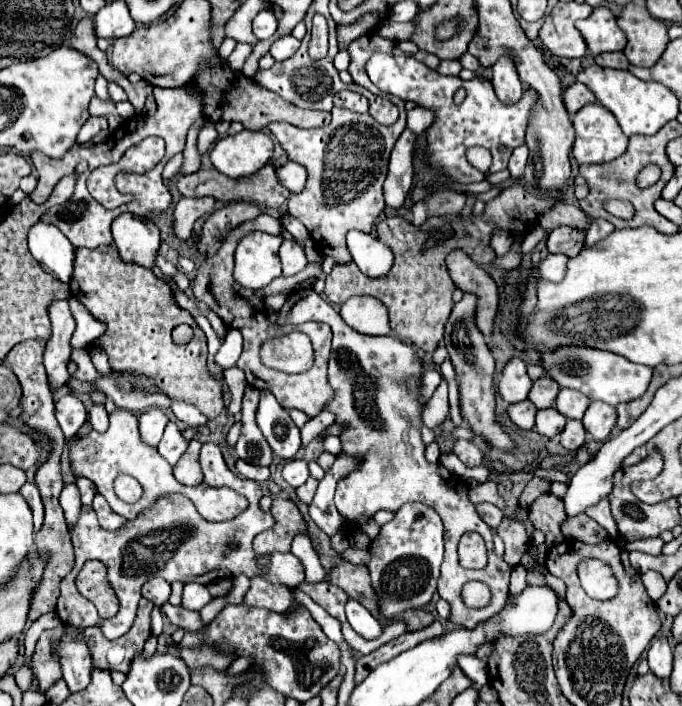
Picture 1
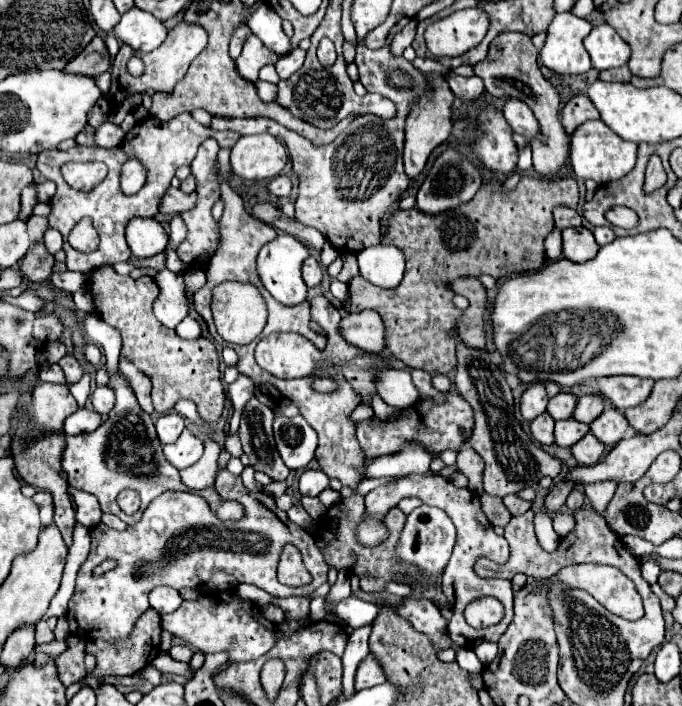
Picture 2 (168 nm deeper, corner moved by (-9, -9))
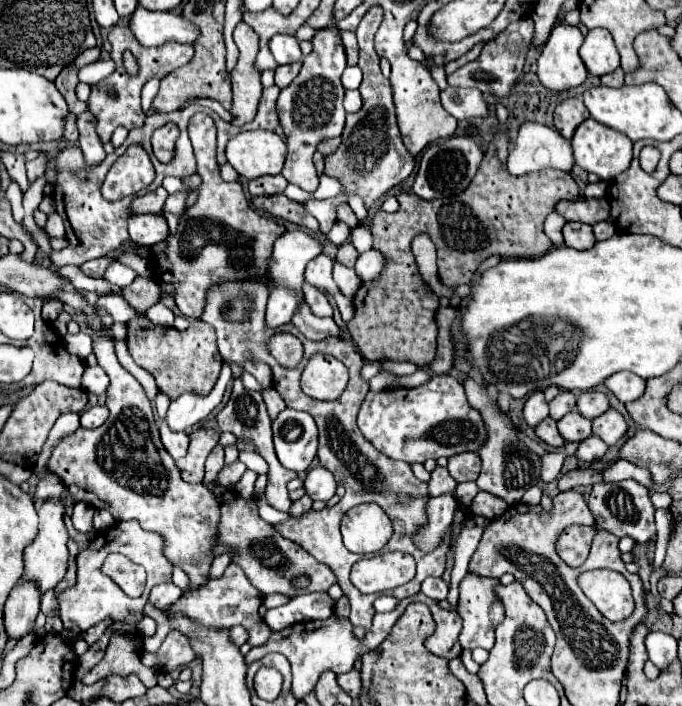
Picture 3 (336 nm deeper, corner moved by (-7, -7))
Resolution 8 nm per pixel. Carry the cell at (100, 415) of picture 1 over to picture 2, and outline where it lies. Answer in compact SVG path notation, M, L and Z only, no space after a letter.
M98 386L94 392L92 392L92 406L94 410L100 414L100 416L106 416L110 410L112 410L112 404L114 404L114 390L110 386Z

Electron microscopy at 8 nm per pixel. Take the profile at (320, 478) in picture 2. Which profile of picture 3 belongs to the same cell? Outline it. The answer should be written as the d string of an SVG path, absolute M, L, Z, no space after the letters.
M320 466L320 468L314 468L314 470L308 472L304 488L306 488L306 494L312 500L324 500L324 502L328 502L336 494L338 484L334 480L334 474Z

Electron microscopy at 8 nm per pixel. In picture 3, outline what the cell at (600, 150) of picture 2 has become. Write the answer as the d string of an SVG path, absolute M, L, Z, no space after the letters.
M592 118L584 120L576 128L572 148L576 164L606 182L612 182L618 174L622 174L632 160L630 138L606 126L598 126Z

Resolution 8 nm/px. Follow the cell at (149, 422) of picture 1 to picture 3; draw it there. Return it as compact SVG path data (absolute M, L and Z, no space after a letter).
M224 362L222 364L222 374L214 386L214 390L206 396L198 396L194 392L186 392L182 396L178 396L176 400L172 400L170 408L168 408L168 416L166 422L170 426L170 430L178 432L178 430L188 430L194 424L198 424L200 420L204 420L220 402L224 396L224 388L228 384L228 380L232 378L232 370L230 364Z

